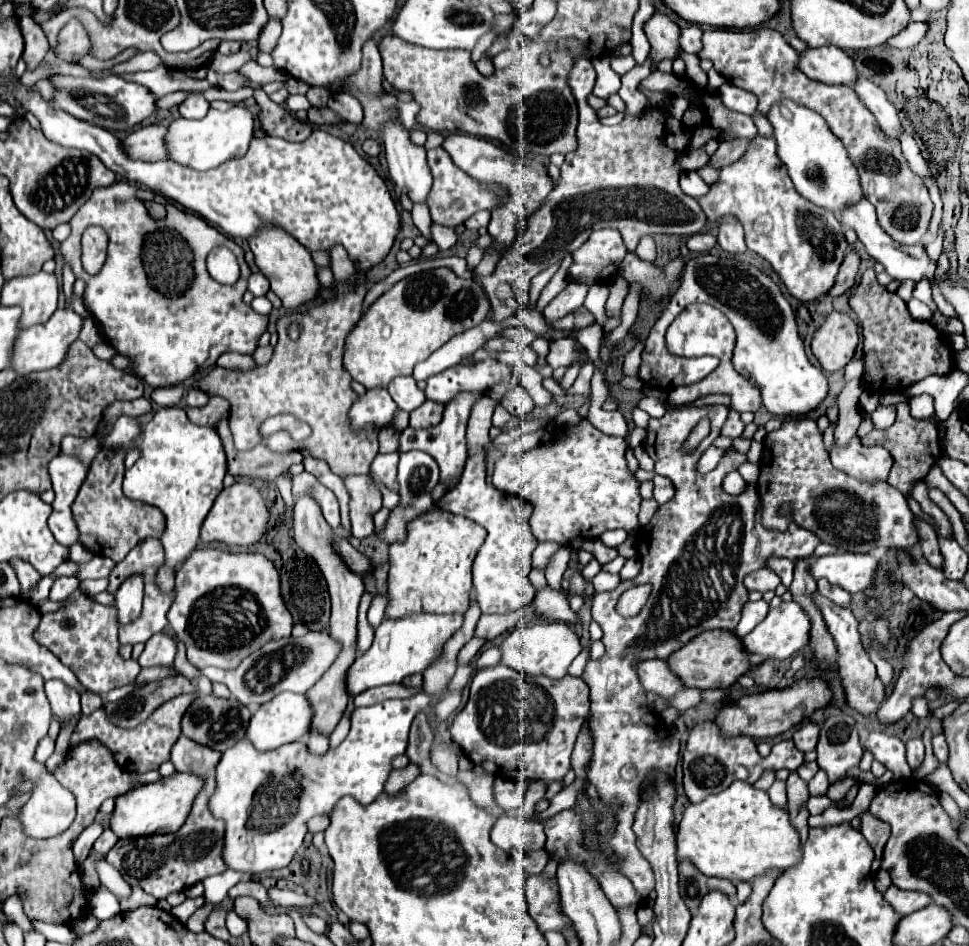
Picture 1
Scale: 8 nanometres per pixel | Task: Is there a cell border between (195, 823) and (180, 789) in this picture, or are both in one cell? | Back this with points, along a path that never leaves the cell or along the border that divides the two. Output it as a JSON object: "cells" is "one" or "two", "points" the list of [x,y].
{"cells":"two","points":[[119,839],[178,832],[190,813],[193,801],[203,788],[202,777]]}

